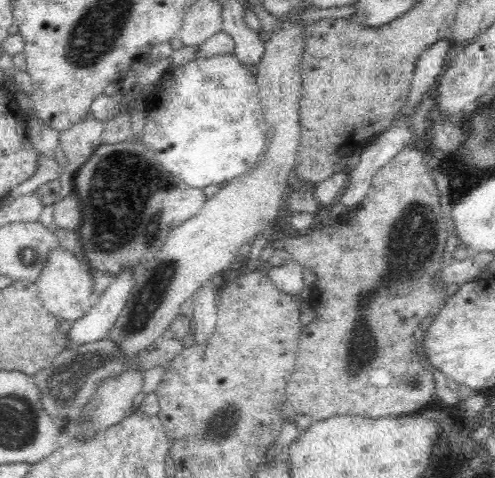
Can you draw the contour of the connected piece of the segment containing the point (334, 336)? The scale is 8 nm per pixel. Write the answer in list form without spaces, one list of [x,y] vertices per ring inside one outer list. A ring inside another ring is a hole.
[[[405,147],[374,174],[364,200],[352,216],[333,219],[327,226],[315,224],[309,231],[287,238],[283,243],[292,259],[311,268],[317,276],[317,282],[310,293],[312,304],[316,306],[313,308],[316,310],[316,320],[307,324],[306,330],[300,334],[302,350],[298,350],[296,372],[292,374],[286,390],[288,402],[298,414],[308,414],[314,420],[326,420],[330,416],[344,414],[377,419],[418,412],[435,402],[432,398],[432,372],[428,372],[420,362],[412,362],[416,346],[414,331],[426,316],[436,316],[448,298],[448,286],[435,280],[437,272],[446,263],[442,254],[449,235],[448,221],[442,217],[443,209],[438,208],[442,200],[438,200],[440,194],[426,161],[421,147]],[[392,356],[398,358],[398,370],[372,370],[376,368],[378,358],[388,362]],[[390,374],[396,378],[394,386],[388,386]]]

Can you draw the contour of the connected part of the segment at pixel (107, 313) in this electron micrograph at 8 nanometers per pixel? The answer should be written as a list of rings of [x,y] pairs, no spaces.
[[[126,268],[126,270],[122,270],[122,272],[118,272],[118,274],[114,275],[114,282],[104,290],[104,294],[100,294],[100,296],[95,299],[90,310],[83,316],[83,318],[78,319],[71,324],[71,328],[66,336],[66,341],[72,343],[71,346],[81,345],[87,342],[101,341],[102,338],[110,332],[110,328],[114,326],[118,315],[124,308],[135,284],[135,278],[136,268]]]

